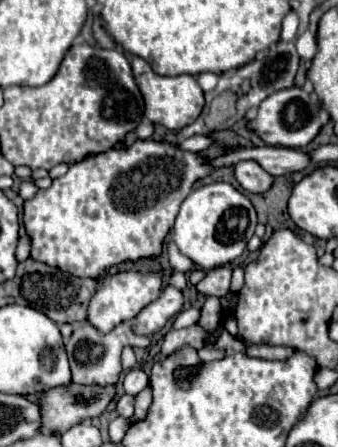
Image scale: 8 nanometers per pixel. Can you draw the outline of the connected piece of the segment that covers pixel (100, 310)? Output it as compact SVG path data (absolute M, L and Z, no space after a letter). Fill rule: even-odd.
M117 272L103 282L103 288L95 292L89 304L87 322L101 334L111 332L117 324L135 318L147 304L151 304L161 294L161 274L137 274L137 272Z

